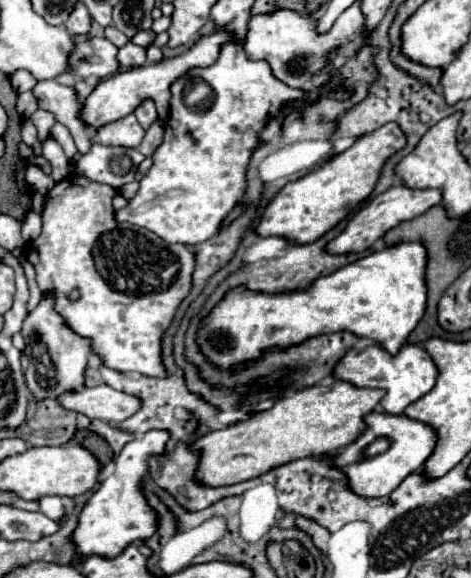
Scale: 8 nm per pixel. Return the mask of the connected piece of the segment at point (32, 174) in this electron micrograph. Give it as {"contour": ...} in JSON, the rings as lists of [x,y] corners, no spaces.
{"contour":[[[30,165],[26,171],[26,179],[28,183],[36,189],[36,193],[46,195],[50,191],[50,187],[54,187],[54,181],[50,175],[46,175],[42,169],[38,169],[36,165]]]}

